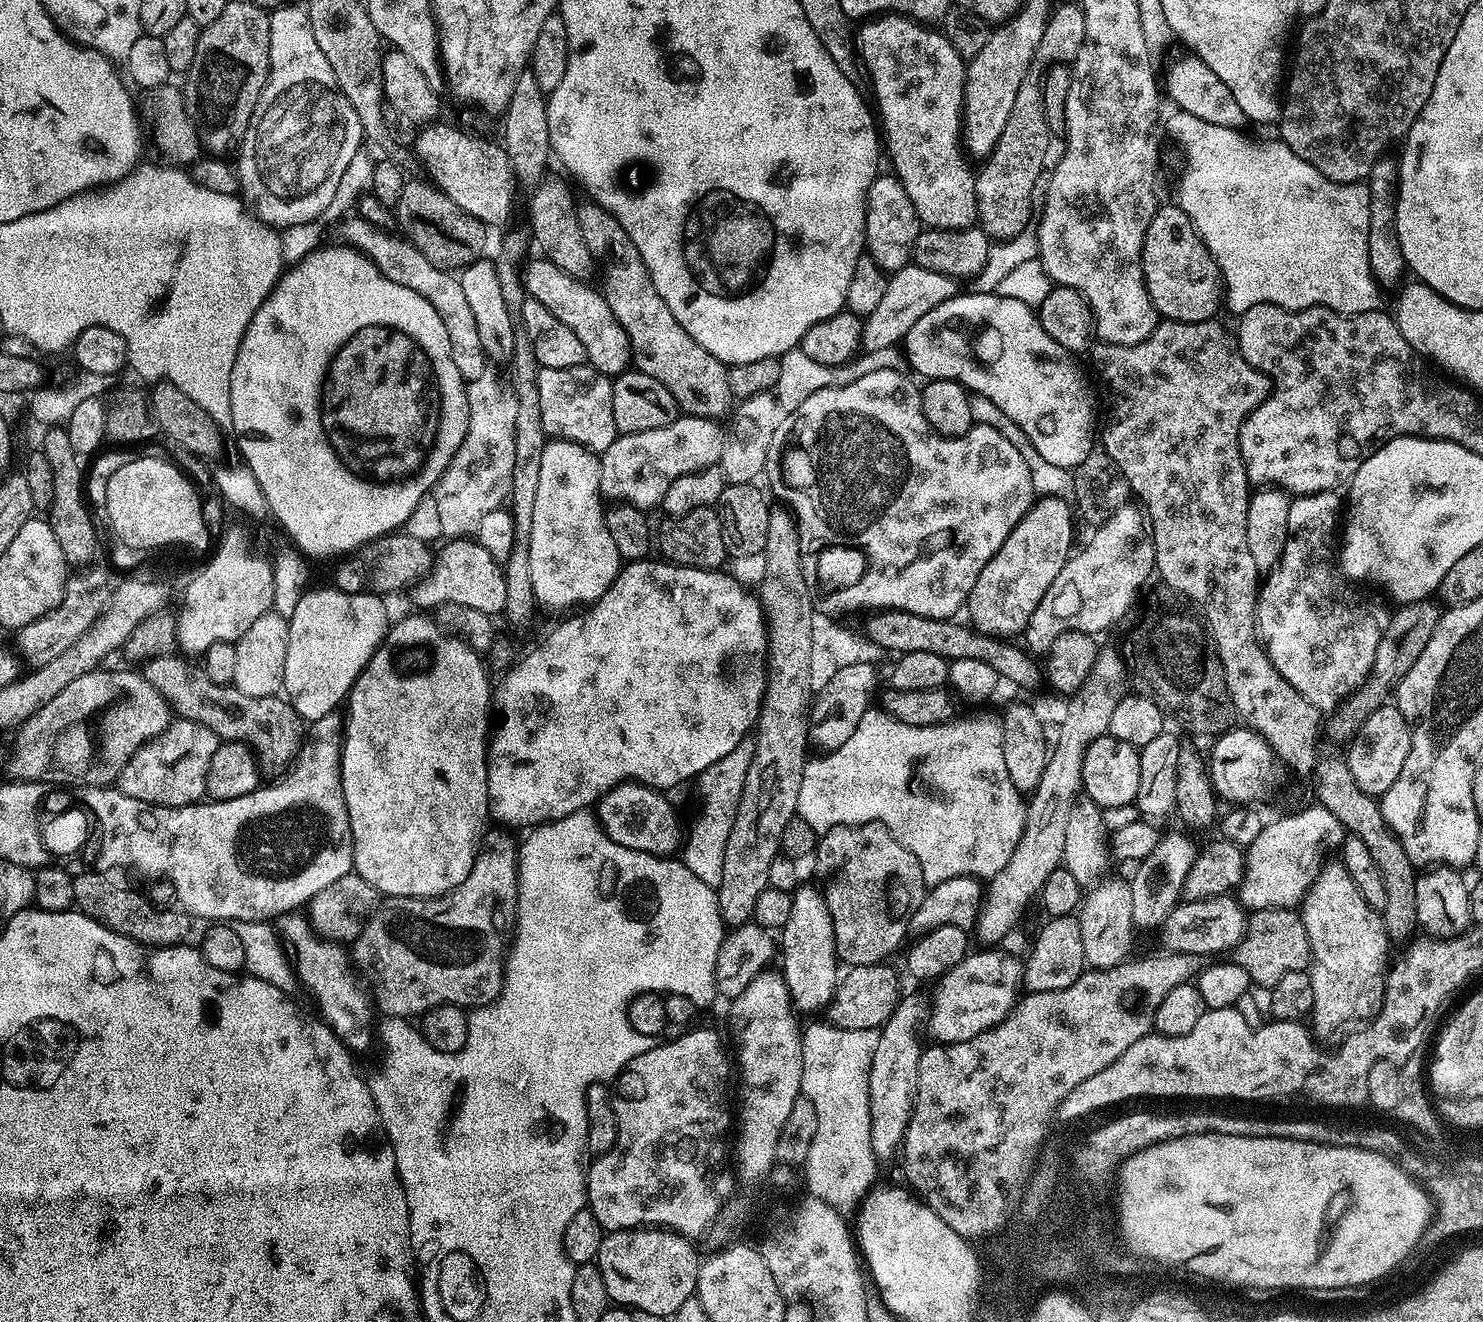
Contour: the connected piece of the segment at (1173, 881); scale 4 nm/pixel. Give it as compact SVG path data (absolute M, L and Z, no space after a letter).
M1180 832L1169 836L1161 835L1154 850L1145 860L1135 865L1136 873L1130 876L1132 885L1132 923L1137 929L1155 929L1163 923L1181 899L1180 890L1190 872L1190 866L1196 861L1198 844Z

